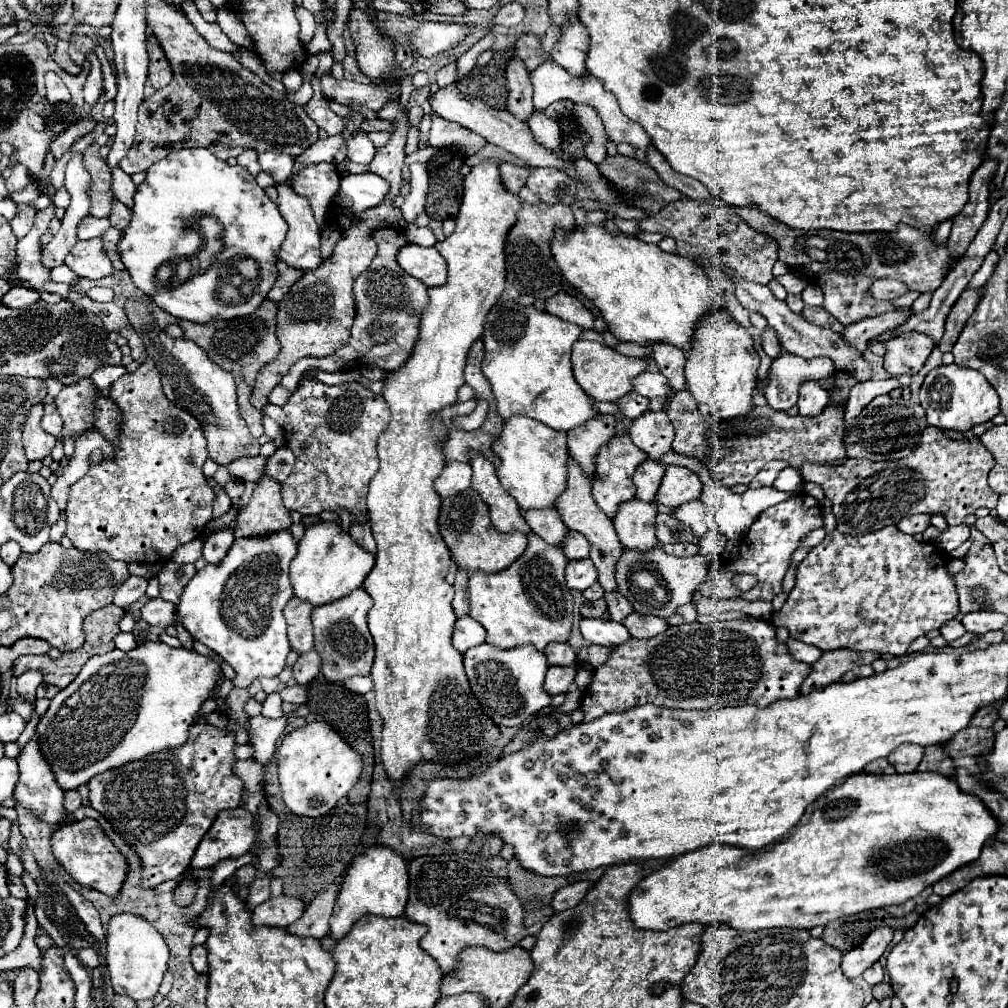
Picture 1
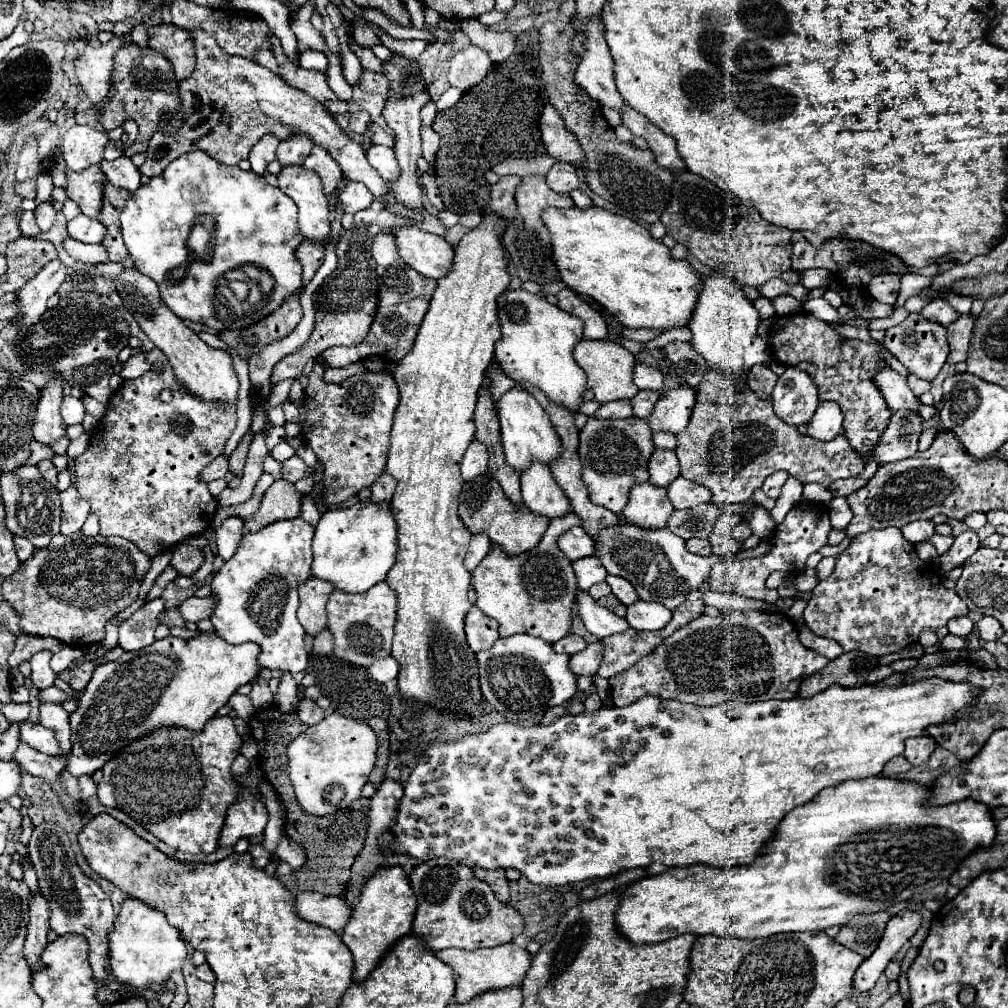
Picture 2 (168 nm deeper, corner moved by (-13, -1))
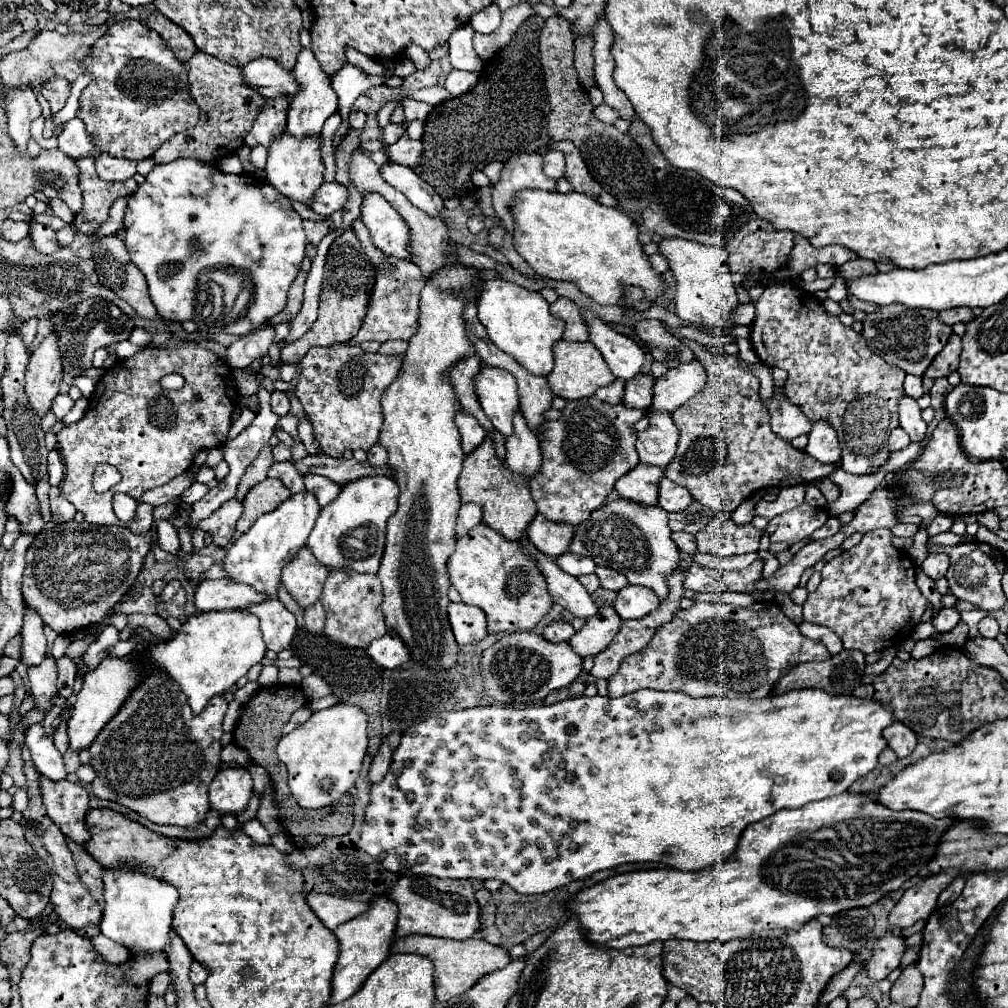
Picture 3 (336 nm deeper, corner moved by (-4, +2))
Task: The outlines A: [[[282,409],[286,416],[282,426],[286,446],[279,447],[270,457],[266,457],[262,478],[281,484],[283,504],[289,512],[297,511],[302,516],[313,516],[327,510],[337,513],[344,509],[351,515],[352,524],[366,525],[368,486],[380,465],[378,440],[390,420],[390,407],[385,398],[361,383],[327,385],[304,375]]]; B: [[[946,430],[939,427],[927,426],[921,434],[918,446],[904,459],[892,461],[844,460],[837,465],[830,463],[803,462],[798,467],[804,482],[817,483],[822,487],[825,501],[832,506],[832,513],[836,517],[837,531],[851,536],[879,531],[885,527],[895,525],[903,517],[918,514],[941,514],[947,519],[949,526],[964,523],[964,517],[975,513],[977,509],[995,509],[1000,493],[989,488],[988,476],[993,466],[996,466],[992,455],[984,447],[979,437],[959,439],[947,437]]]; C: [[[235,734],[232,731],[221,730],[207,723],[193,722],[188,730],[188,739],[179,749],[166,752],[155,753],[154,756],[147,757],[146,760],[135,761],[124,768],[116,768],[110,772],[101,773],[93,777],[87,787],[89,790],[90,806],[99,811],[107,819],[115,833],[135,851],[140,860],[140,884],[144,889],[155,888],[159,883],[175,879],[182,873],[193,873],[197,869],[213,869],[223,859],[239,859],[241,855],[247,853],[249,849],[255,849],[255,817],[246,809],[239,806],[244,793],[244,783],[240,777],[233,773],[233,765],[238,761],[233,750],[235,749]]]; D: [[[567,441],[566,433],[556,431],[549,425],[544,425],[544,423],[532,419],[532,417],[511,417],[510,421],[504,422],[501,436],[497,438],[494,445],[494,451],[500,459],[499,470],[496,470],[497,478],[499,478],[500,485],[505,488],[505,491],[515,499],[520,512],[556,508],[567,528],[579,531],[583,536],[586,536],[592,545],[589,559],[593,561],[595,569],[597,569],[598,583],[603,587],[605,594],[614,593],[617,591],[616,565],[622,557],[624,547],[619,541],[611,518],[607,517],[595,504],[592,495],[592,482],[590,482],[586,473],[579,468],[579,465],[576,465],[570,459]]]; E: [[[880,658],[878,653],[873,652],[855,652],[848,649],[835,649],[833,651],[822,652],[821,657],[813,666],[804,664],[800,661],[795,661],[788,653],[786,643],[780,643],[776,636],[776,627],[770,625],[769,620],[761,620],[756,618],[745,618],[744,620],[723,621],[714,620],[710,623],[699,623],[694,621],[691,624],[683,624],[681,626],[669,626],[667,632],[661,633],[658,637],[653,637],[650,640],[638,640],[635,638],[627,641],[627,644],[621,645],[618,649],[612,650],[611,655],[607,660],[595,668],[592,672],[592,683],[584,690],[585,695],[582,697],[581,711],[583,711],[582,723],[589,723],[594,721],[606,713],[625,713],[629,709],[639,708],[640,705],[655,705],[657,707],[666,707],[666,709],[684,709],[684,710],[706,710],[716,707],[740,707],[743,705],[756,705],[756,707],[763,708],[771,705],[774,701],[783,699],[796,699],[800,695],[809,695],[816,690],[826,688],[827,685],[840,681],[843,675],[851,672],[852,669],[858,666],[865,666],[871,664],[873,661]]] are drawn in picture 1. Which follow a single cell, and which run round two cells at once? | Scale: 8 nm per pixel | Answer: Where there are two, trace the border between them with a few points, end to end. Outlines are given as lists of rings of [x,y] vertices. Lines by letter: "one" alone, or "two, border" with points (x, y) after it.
A: two, border (285, 446), (294, 455), (295, 461), (290, 475), (281, 484)
B: one
C: two, border (239, 806), (221, 810), (216, 815), (192, 854), (190, 863), (185, 869), (186, 872)
D: two, border (569, 457), (567, 460), (566, 489), (558, 498), (556, 507)
E: two, border (811, 666), (799, 687), (800, 693)

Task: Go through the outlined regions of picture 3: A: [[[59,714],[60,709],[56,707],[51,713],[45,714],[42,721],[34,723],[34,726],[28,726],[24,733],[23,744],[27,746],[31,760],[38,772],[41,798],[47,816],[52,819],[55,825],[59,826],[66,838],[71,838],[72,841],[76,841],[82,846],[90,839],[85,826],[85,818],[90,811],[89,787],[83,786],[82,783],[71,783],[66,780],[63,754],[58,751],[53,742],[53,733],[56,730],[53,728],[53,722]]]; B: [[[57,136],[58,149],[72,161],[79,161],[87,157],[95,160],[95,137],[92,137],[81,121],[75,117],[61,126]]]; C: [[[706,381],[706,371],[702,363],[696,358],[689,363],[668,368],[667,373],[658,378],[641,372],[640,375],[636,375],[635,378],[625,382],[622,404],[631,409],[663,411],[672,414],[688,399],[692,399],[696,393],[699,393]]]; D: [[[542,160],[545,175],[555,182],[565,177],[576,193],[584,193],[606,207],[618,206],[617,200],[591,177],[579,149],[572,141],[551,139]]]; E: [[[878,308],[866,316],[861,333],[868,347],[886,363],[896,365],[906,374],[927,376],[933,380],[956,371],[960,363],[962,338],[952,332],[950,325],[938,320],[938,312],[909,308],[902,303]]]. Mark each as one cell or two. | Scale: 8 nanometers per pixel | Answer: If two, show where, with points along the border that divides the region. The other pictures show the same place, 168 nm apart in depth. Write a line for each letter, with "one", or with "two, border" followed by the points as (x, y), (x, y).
A: two, border (38, 774), (44, 774), (55, 781), (60, 778), (65, 779)
B: one
C: two, border (654, 378), (652, 394), (649, 409)
D: two, border (548, 151), (556, 150), (563, 156), (565, 164), (564, 176)
E: two, border (952, 332), (942, 349), (924, 371), (924, 375)

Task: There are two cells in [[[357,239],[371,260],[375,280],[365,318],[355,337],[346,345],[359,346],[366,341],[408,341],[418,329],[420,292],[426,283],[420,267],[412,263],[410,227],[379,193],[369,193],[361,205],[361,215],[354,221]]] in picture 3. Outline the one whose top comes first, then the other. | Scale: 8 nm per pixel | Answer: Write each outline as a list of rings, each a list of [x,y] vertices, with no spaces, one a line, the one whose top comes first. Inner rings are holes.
[[[372,192],[363,198],[360,219],[367,226],[367,230],[369,230],[377,249],[385,255],[412,262],[410,227],[403,217],[393,207],[389,206],[389,202],[382,198],[379,193]]]
[[[360,218],[354,221],[353,226],[357,239],[361,242],[366,256],[371,260],[376,274],[364,321],[357,335],[346,342],[346,345],[359,346],[363,341],[379,341],[381,344],[396,339],[408,341],[418,329],[420,292],[426,279],[415,263],[385,255],[377,249],[367,226]]]

